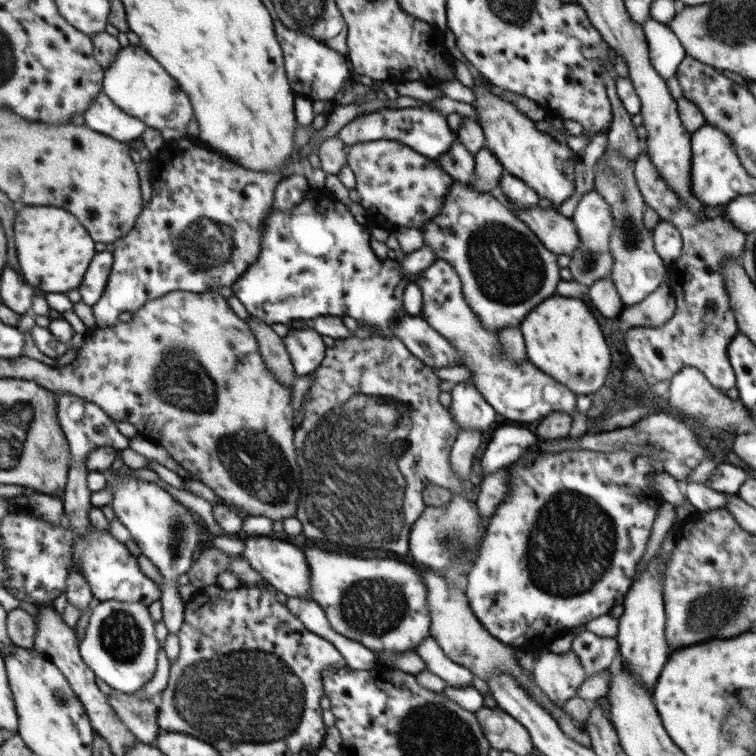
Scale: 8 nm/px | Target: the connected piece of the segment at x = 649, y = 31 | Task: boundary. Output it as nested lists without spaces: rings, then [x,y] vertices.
[[[651,16],[644,22],[643,31],[651,64],[665,81],[672,78],[686,55],[682,43],[670,27],[656,22]]]

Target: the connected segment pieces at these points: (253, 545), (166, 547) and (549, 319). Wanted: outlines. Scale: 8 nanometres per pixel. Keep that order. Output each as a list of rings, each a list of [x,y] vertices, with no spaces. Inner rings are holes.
[[[239,534],[237,537],[242,538],[245,549],[242,558],[246,559],[250,566],[258,571],[267,583],[270,583],[276,590],[280,590],[286,596],[296,598],[305,598],[313,600],[311,591],[311,570],[304,551],[288,542],[287,540],[274,539],[265,536],[249,536]]]
[[[122,467],[118,473],[105,472],[108,474],[106,487],[114,488],[115,490],[113,500],[109,506],[112,507],[119,521],[129,530],[131,539],[140,547],[141,553],[147,556],[160,571],[163,578],[163,583],[160,586],[162,591],[163,621],[167,626],[168,633],[177,634],[183,623],[183,614],[185,611],[185,602],[179,591],[178,576],[180,574],[187,574],[191,570],[191,566],[193,565],[192,552],[196,550],[196,546],[198,546],[198,541],[200,540],[200,534],[204,530],[202,521],[198,514],[176,502],[172,495],[158,486],[158,484],[125,477],[126,471],[127,468]]]
[[[554,294],[535,306],[519,326],[528,361],[567,386],[572,392],[592,395],[610,372],[610,348],[591,310],[582,299]]]

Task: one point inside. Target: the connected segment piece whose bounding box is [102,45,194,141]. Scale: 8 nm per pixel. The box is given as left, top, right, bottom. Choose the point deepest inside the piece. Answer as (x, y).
(136, 82)

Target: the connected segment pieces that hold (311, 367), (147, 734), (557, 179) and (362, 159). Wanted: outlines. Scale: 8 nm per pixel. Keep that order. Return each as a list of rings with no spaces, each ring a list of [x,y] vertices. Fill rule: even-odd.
[[[291,328],[283,338],[283,343],[298,376],[312,374],[320,368],[327,347],[322,341],[322,335],[314,329]]]
[[[133,693],[110,695],[110,707],[118,719],[134,734],[138,742],[155,746],[158,737],[158,704],[161,693],[153,700],[138,698]]]
[[[485,86],[472,88],[478,104],[478,122],[484,129],[486,148],[502,163],[505,171],[523,180],[540,198],[549,198],[556,211],[574,194],[574,166],[577,153],[557,135],[536,129],[536,121],[522,114],[512,102],[500,98]]]
[[[370,141],[353,144],[347,151],[347,163],[356,178],[356,190],[361,205],[372,215],[384,216],[390,228],[410,227],[421,229],[426,223],[441,213],[445,196],[451,187],[453,178],[437,165],[431,157],[424,156],[398,141]]]

